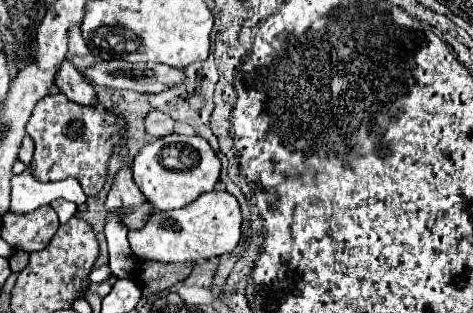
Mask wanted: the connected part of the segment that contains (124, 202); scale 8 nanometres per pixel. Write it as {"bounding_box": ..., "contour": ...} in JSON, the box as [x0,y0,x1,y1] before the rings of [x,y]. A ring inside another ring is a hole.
{"bounding_box":[106,167,154,231],"contour":[[[122,167],[122,171],[116,175],[114,185],[106,199],[106,209],[110,213],[120,213],[120,223],[128,227],[130,231],[142,229],[148,223],[148,217],[154,213],[154,207],[144,199],[140,189],[136,187],[132,179],[130,167]]]}

